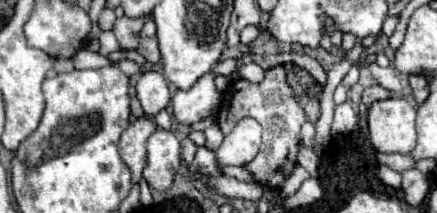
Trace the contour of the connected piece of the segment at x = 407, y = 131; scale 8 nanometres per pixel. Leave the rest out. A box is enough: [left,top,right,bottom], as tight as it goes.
[368,98,416,154]

